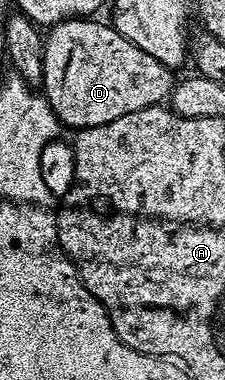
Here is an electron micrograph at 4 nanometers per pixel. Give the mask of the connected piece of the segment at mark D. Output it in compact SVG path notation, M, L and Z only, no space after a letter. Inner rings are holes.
M70 19L52 26L44 34L45 54L43 55L43 95L55 111L66 130L80 131L132 118L132 113L141 113L172 94L175 84L174 70L147 55L133 42L98 19Z

